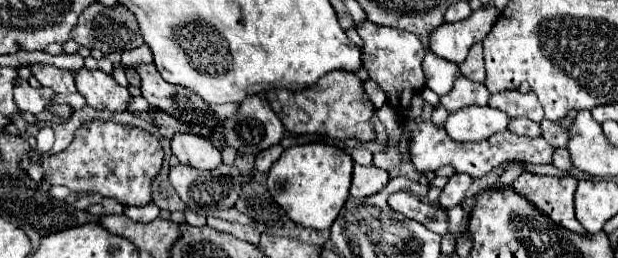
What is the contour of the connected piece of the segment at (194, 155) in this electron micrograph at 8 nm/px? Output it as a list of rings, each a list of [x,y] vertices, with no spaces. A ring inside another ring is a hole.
[[[176,134],[172,138],[172,154],[178,158],[178,162],[198,168],[198,170],[214,170],[222,164],[220,150],[200,136],[192,134]]]

